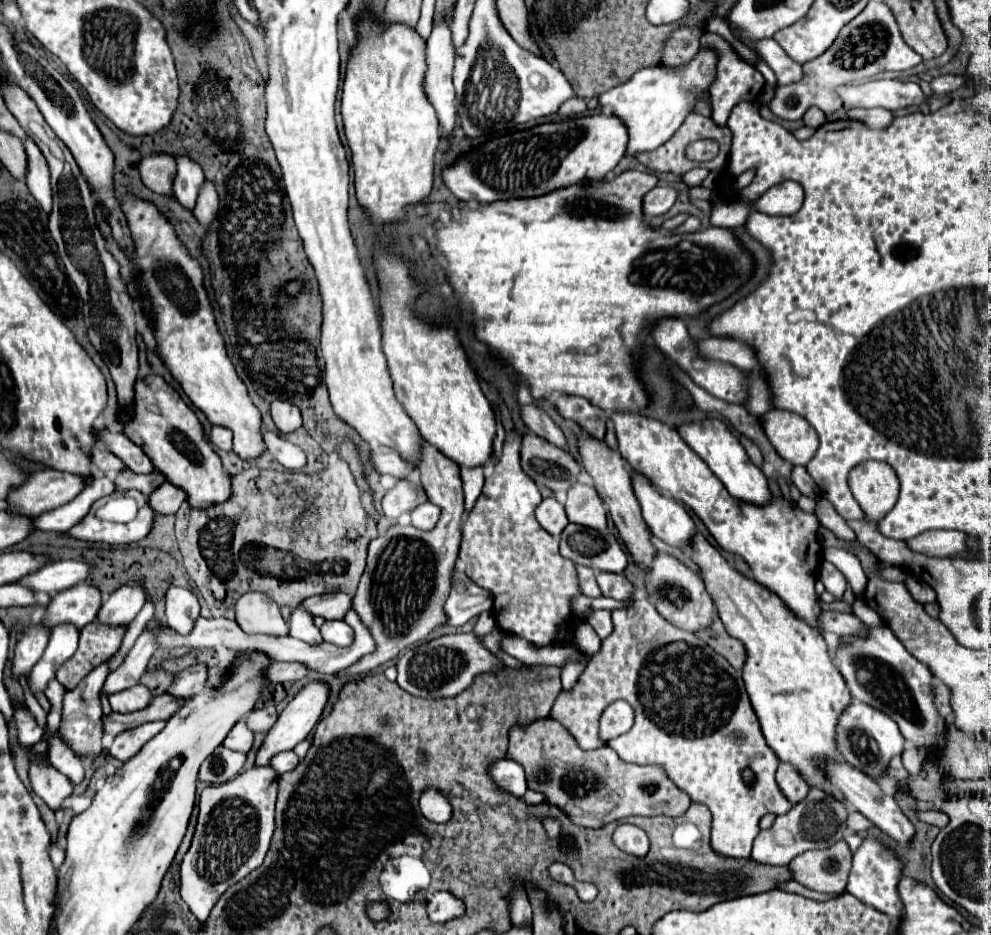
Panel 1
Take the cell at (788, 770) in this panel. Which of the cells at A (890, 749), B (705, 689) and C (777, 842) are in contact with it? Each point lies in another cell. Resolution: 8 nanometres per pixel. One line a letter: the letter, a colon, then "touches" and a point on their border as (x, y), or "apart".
A: apart
B: touches (779, 786)
C: touches (804, 799)

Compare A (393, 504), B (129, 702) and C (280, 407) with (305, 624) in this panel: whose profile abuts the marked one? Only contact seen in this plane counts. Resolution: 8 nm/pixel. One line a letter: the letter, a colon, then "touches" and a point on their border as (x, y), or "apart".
A: apart
B: apart
C: apart

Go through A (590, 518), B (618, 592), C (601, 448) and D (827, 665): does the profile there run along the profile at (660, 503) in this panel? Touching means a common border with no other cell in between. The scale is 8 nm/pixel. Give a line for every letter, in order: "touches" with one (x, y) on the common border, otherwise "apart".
A: apart
B: apart
C: touches (638, 502)
D: touches (691, 541)

